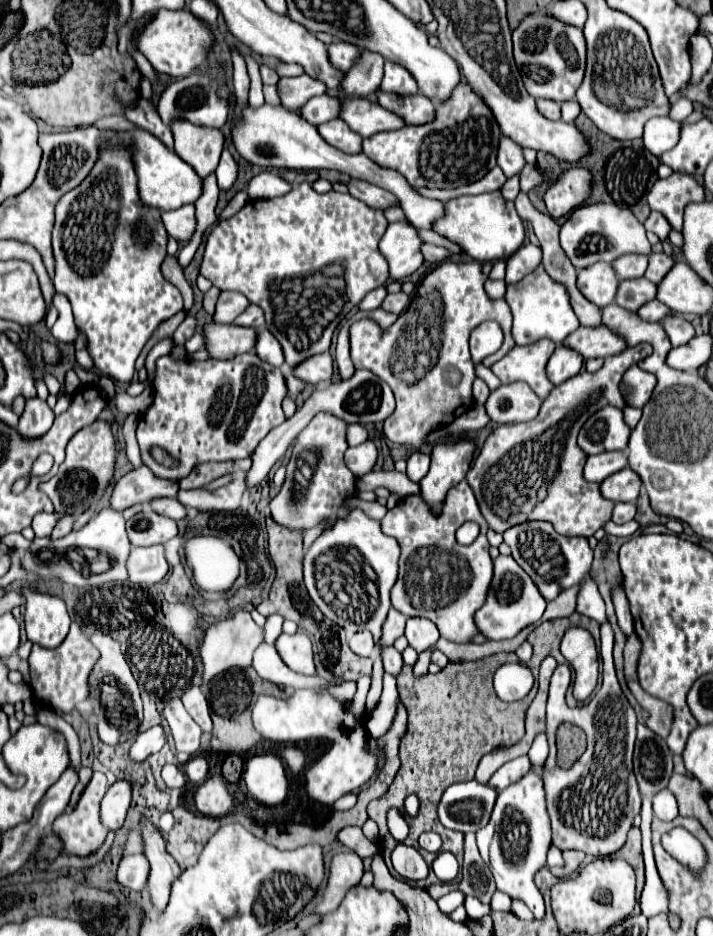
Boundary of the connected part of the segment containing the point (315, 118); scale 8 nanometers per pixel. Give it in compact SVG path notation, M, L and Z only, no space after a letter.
M329 95L313 97L313 99L309 99L309 103L305 103L301 107L301 117L305 121L309 121L311 125L327 123L329 119L337 119L339 115L341 115L341 101L337 97L329 97Z

